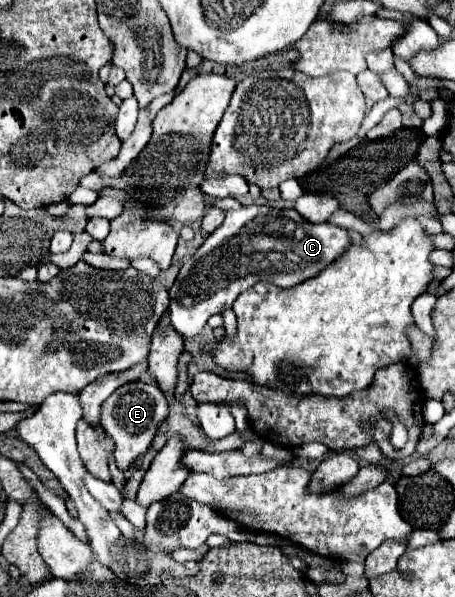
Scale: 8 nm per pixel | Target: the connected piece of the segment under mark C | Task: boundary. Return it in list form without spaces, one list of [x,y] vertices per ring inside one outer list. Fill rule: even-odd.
[[[248,204],[240,210],[226,212],[220,228],[216,228],[196,254],[180,268],[170,288],[170,320],[174,330],[184,338],[202,332],[212,314],[232,308],[234,300],[256,282],[270,282],[280,288],[296,286],[318,276],[326,266],[338,260],[352,238],[346,228],[336,224],[310,224],[296,210],[280,210],[270,206]]]

